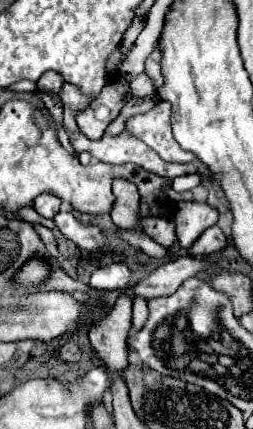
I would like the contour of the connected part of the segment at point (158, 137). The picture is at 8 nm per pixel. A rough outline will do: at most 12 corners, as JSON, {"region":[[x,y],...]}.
{"region":[[171,104],[131,116],[125,128],[167,162],[193,162],[171,134]]}

